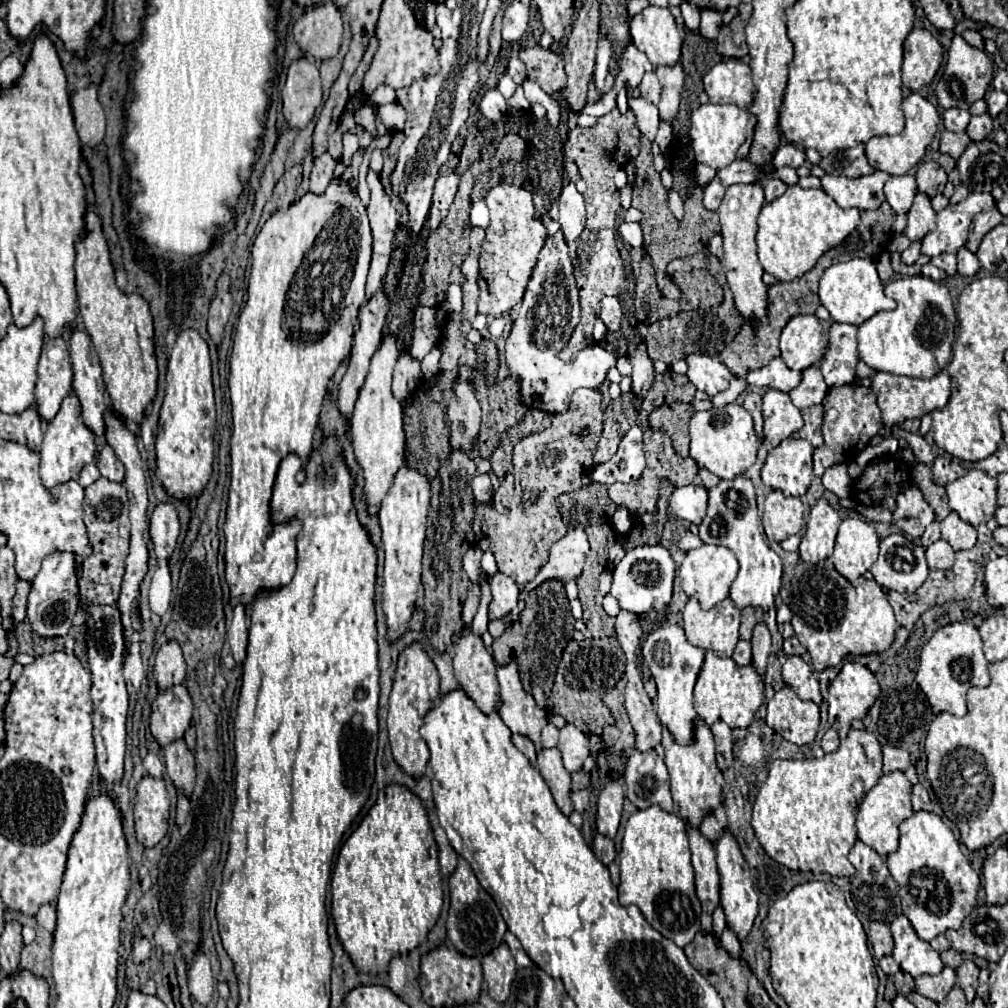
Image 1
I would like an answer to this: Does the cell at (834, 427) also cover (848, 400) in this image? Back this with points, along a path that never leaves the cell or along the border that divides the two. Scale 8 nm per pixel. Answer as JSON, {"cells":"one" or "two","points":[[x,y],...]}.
{"cells":"one","points":[[838,426]]}

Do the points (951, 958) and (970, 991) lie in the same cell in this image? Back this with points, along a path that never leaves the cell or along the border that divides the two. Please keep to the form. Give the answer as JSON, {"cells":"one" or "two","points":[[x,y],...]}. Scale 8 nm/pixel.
{"cells":"two","points":[[956,971],[964,960]]}

